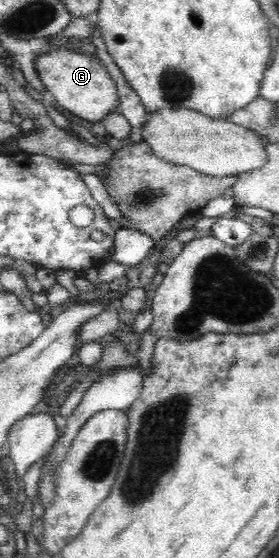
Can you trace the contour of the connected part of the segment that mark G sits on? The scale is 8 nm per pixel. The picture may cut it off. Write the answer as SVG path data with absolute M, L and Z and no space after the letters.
M60 48L40 54L35 60L35 67L45 89L54 95L59 105L75 116L94 123L115 112L119 103L115 82L96 56Z

